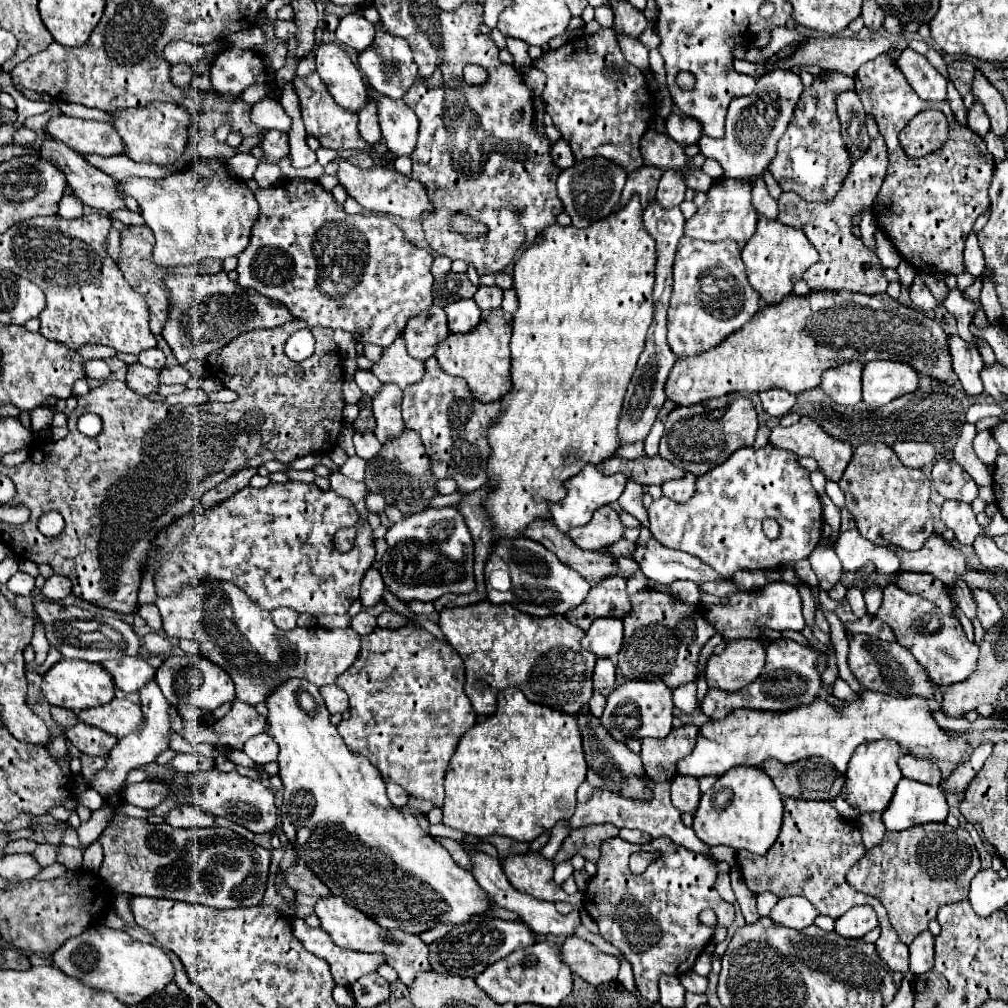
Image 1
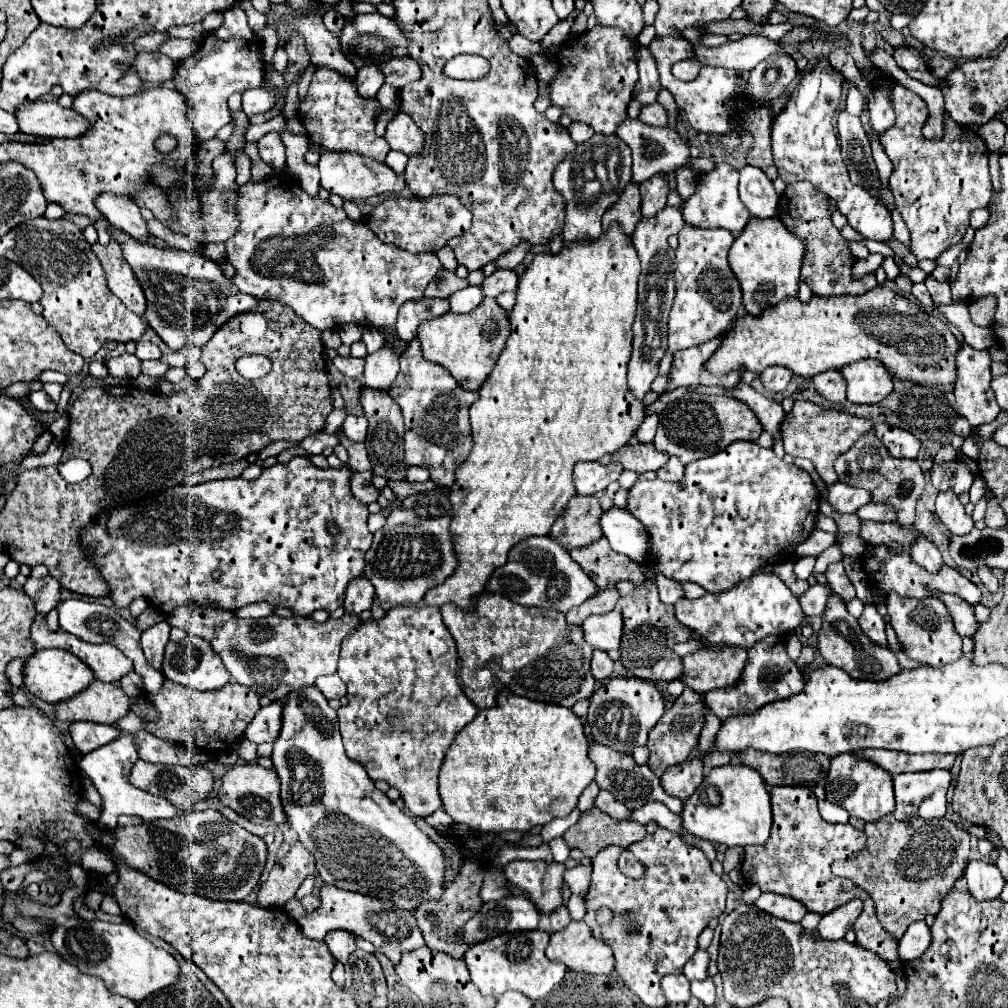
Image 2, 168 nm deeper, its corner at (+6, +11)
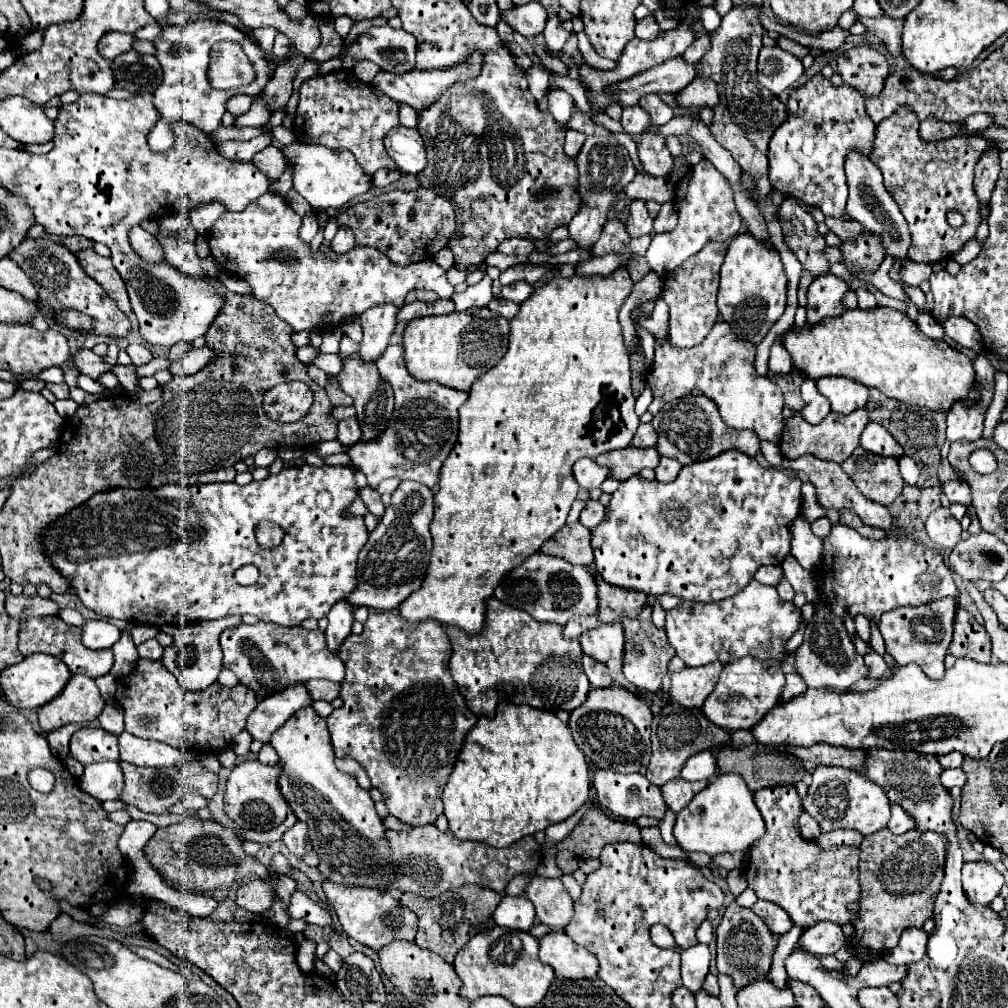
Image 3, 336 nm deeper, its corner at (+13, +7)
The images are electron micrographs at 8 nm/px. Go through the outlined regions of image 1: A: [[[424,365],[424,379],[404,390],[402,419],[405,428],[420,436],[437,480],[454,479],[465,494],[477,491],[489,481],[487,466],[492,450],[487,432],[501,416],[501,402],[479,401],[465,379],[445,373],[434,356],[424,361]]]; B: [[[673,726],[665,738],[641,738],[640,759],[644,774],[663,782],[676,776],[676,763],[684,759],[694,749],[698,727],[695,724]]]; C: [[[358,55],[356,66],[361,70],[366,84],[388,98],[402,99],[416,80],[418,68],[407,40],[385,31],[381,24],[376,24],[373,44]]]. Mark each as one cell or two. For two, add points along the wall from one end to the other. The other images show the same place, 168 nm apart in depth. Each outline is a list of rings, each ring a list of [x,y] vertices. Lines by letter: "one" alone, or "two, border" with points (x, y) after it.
A: one
B: one
C: one

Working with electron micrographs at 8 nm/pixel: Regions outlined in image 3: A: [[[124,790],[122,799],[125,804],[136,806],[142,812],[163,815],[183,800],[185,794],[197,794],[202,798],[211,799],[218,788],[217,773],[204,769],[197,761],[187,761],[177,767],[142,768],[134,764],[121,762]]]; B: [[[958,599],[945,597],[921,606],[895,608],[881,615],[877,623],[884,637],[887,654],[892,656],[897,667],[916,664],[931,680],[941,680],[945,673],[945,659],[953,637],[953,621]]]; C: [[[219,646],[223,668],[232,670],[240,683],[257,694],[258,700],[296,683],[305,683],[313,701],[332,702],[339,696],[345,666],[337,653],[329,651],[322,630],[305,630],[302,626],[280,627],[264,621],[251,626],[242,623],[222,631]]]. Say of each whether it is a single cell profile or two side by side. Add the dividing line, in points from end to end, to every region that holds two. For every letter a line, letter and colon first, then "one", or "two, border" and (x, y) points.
A: one
B: one
C: two, border (305, 683), (313, 678), (324, 678), (340, 683)

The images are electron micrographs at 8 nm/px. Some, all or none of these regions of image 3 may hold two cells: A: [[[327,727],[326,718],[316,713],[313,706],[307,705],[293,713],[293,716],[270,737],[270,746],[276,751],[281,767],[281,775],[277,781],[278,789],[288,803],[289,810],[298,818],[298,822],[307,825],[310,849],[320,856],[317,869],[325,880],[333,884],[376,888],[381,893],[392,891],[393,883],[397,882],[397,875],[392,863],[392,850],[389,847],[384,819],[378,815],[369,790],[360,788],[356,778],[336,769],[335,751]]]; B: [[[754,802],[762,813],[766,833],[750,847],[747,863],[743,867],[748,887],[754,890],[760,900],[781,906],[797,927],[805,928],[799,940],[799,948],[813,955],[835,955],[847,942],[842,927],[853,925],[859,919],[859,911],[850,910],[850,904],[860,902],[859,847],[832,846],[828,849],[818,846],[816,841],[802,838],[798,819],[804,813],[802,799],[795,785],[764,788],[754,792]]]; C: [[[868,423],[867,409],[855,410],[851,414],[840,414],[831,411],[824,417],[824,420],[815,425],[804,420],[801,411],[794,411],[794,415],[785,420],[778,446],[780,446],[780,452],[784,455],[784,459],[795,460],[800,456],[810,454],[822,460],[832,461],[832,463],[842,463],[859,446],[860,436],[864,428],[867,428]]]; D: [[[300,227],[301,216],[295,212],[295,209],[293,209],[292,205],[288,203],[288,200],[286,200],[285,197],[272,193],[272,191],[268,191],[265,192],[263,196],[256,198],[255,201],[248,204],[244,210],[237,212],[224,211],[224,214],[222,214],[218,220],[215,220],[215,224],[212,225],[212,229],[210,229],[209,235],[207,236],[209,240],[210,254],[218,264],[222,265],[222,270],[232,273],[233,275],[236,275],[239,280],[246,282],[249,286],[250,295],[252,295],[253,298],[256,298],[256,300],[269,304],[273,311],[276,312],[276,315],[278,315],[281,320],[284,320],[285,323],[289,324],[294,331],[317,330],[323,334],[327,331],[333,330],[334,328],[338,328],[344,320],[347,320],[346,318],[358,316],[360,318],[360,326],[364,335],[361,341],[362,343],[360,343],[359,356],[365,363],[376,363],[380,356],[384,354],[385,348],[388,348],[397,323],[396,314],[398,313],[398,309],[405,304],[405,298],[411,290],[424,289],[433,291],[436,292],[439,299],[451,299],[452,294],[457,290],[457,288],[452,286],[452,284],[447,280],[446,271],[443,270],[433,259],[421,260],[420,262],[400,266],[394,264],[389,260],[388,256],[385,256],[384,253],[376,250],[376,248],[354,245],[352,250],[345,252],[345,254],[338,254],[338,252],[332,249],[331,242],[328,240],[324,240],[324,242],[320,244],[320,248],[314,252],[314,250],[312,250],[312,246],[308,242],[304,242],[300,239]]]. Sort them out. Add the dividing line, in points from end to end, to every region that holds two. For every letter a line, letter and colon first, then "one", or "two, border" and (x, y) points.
A: one
B: two, border (841, 927), (833, 921), (823, 920), (805, 929)
C: one
D: two, border (398, 308), (392, 302), (380, 303), (369, 307), (358, 316)

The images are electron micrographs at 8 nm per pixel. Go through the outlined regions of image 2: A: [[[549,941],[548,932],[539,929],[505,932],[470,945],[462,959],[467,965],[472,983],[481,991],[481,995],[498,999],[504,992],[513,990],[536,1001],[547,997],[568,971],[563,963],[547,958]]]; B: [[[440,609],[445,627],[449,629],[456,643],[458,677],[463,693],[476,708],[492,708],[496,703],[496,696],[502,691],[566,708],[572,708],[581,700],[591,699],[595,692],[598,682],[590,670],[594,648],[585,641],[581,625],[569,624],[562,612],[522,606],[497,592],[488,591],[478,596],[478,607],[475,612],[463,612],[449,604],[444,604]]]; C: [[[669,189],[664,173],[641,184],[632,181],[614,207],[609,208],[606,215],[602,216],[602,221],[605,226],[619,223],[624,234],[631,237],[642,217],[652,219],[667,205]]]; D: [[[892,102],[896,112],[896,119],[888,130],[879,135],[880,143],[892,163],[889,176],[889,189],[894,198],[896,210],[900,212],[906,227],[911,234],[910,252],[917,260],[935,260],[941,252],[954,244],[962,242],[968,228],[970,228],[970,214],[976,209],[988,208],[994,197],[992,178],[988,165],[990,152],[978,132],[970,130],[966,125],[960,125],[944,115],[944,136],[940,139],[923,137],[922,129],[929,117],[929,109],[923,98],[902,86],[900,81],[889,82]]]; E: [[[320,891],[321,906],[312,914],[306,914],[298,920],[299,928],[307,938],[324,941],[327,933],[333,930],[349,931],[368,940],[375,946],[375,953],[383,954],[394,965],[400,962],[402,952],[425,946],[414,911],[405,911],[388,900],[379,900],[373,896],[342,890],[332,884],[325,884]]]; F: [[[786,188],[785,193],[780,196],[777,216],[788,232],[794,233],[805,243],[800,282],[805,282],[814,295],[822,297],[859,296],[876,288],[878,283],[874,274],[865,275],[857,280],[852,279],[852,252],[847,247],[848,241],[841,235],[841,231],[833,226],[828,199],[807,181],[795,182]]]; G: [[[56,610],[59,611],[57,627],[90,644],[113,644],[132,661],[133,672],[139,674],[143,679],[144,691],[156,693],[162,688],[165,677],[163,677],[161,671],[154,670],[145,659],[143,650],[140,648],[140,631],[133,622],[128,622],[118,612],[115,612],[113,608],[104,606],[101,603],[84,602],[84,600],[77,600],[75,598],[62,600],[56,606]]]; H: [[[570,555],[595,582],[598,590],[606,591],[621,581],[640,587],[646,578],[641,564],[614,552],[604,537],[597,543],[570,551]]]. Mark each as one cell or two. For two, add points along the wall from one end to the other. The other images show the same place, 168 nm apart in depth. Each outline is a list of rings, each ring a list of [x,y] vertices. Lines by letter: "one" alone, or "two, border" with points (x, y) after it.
A: one
B: one
C: two, border (638, 184), (640, 193), (639, 211), (642, 216)
D: one
E: one
F: one
G: one
H: one

